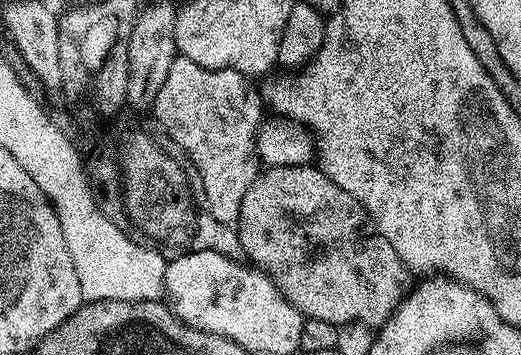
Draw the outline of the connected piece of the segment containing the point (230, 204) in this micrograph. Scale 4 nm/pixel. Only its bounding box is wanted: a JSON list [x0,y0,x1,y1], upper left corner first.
[152,55,266,225]

